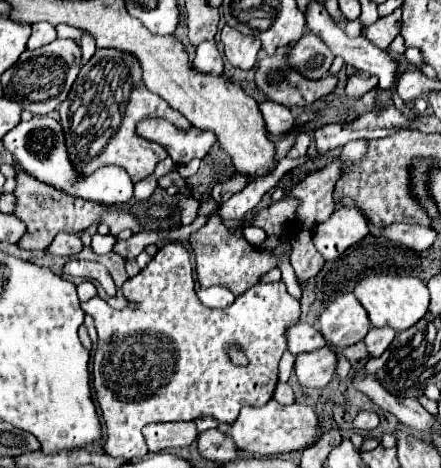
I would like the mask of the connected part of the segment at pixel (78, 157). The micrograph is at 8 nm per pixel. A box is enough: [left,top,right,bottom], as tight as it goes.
[59,49,191,183]

